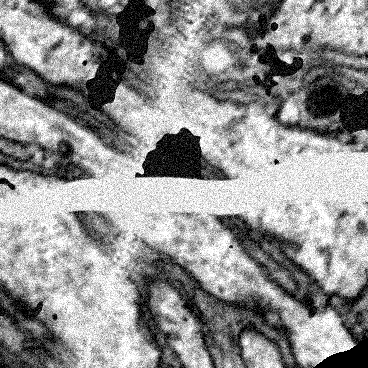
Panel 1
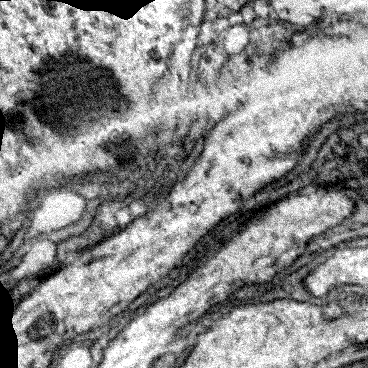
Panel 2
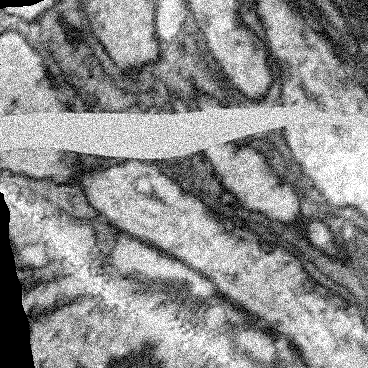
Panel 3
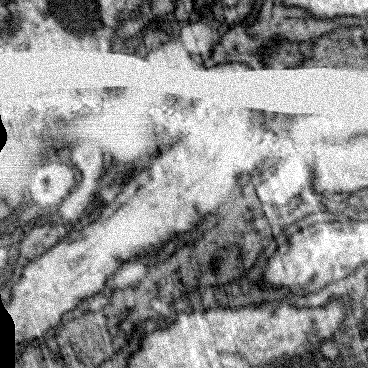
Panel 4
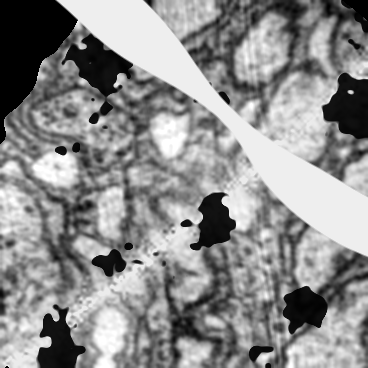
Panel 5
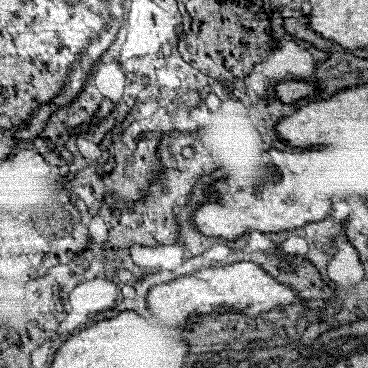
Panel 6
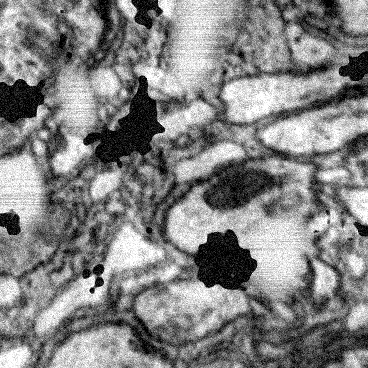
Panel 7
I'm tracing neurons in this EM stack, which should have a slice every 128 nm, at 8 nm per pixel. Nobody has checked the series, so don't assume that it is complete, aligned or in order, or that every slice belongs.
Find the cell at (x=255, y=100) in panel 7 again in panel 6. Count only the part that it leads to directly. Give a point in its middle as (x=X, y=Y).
(x=289, y=92)

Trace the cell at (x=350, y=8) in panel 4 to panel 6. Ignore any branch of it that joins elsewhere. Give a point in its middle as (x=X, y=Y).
(x=364, y=0)

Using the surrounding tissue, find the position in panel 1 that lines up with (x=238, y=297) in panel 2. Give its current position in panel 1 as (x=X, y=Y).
(x=87, y=217)

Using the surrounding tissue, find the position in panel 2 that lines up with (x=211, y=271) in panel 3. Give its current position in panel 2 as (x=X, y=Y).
(x=164, y=205)

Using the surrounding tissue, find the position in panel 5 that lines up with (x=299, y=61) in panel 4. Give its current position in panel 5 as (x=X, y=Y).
(x=202, y=121)

